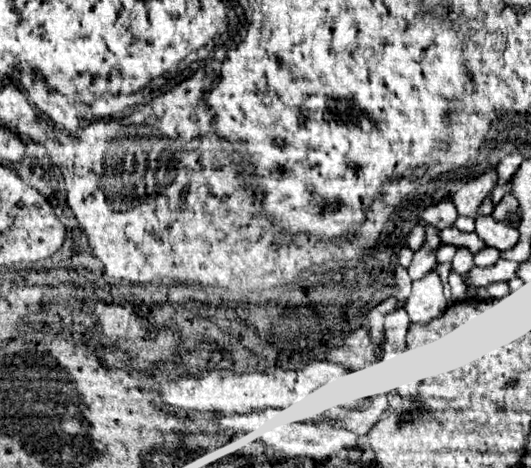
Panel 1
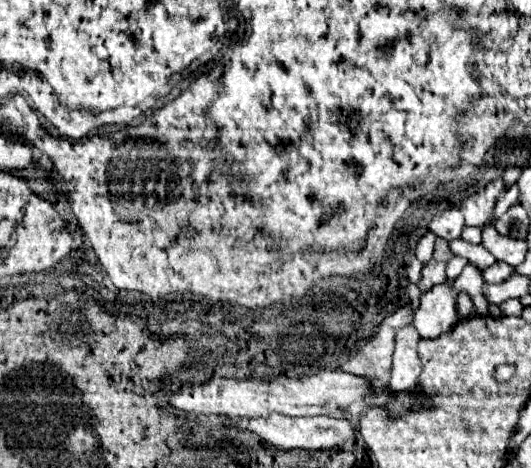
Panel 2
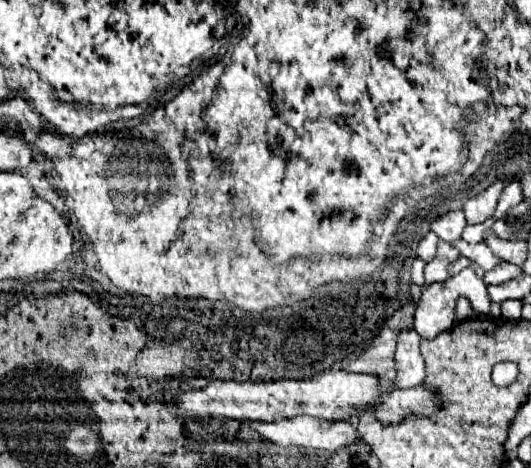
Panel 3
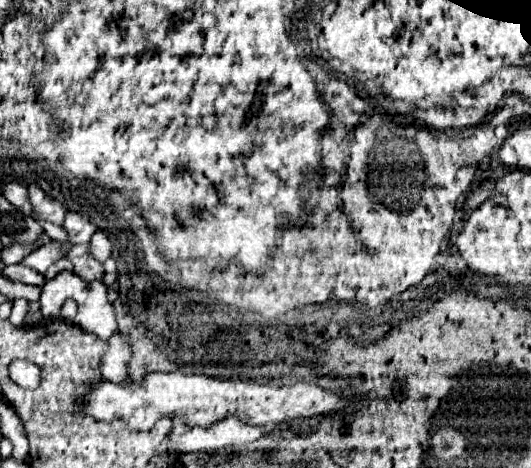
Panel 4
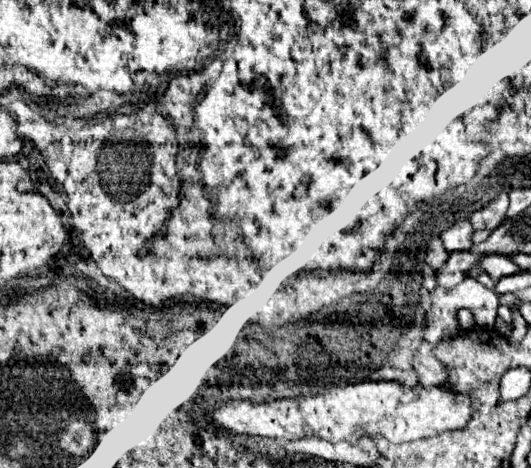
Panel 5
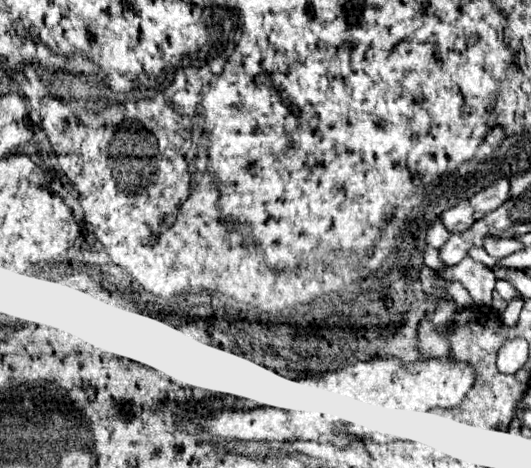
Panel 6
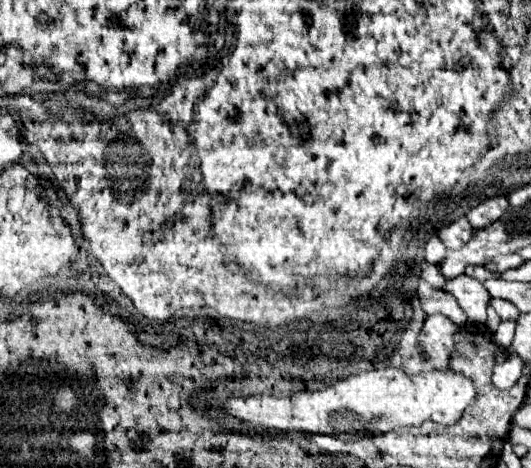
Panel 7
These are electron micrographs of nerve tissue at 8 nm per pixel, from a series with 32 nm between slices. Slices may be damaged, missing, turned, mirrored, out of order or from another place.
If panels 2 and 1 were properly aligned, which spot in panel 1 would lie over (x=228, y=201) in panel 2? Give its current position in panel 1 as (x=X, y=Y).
(x=218, y=185)

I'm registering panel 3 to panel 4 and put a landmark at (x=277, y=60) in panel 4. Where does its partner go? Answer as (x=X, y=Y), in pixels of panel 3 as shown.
(x=253, y=60)

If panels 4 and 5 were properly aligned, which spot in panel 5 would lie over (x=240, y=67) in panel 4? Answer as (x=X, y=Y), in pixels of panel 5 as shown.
(x=287, y=63)

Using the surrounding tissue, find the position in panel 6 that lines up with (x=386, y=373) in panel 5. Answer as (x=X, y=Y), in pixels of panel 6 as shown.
(x=381, y=353)

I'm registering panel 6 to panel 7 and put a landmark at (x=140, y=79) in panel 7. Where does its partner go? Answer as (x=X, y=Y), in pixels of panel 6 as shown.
(x=145, y=62)

